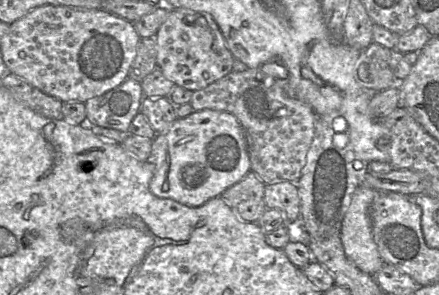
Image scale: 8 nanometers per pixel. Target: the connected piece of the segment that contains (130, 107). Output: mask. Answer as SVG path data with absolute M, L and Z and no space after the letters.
M128 78L121 85L84 103L86 124L130 133L132 121L141 111L143 98L141 82Z

